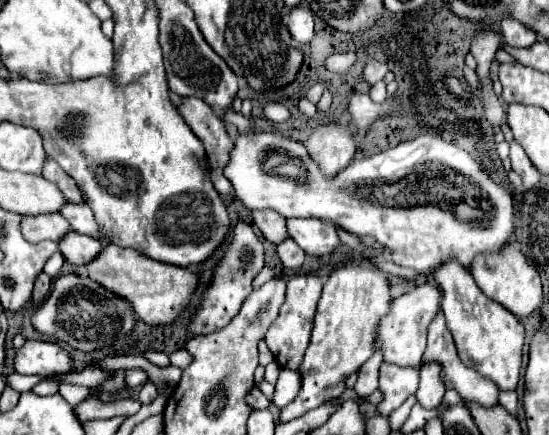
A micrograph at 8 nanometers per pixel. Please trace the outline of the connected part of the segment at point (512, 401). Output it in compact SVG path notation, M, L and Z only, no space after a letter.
M501 392L501 396L499 396L499 404L507 410L507 412L511 412L513 416L517 416L517 394L515 392Z

